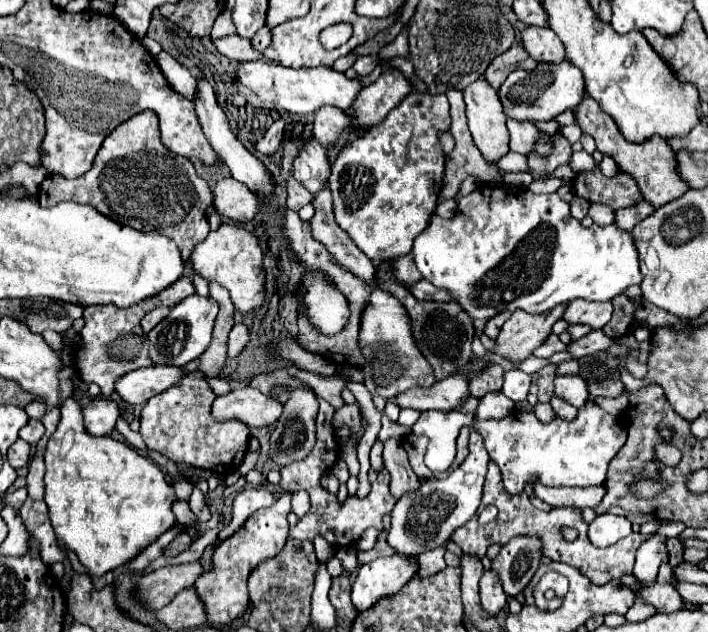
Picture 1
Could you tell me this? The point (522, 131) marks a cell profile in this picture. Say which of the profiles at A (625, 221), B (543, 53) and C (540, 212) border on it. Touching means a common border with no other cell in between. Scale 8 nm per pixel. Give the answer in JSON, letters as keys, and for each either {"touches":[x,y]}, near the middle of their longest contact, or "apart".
{"A":"apart","B":"apart","C":"apart"}

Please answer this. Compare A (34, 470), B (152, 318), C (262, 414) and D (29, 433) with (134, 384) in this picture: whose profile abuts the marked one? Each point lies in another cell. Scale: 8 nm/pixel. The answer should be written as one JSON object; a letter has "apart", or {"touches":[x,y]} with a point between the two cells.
{"A":"apart","B":"apart","C":"apart","D":"apart"}

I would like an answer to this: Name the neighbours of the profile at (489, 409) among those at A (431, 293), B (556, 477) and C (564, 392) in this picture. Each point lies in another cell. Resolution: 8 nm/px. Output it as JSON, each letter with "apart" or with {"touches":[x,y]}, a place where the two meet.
{"A":"apart","B":{"touches":[495,418]},"C":"apart"}

